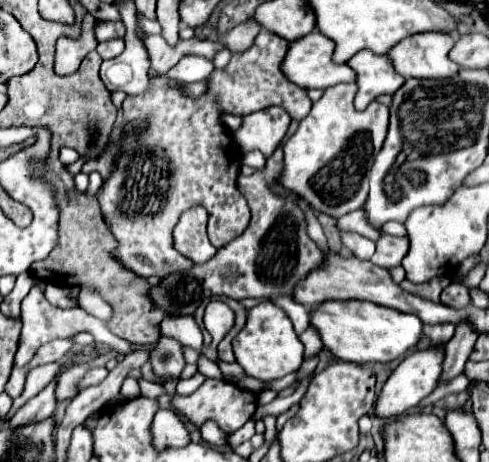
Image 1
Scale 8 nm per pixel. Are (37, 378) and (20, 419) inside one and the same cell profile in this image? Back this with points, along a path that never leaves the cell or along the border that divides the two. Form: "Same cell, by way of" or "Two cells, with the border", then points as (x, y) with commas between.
Two cells, with the border (9, 420), (15, 416), (19, 408), (22, 408), (33, 396), (39, 394), (47, 384), (56, 379)

